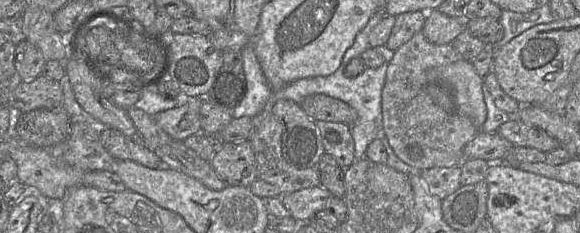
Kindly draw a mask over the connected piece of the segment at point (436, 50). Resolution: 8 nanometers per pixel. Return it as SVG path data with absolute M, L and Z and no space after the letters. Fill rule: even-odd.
M420 31L394 52L388 64L381 99L383 132L395 154L414 168L461 166L464 146L479 132L468 117L447 112L427 93L427 71L461 59L451 44L432 44Z

